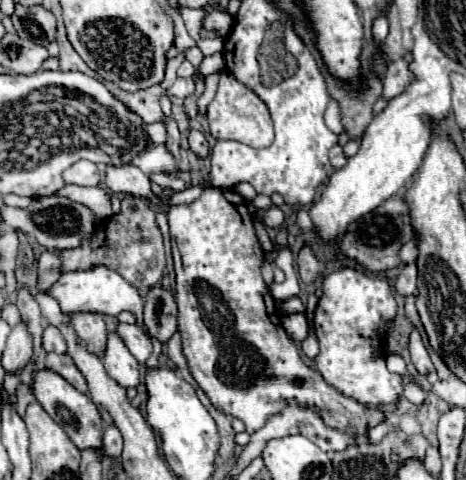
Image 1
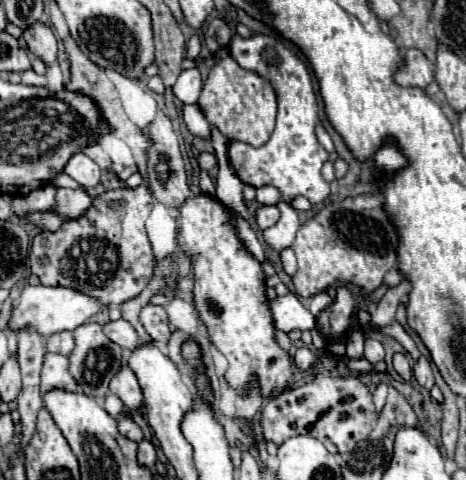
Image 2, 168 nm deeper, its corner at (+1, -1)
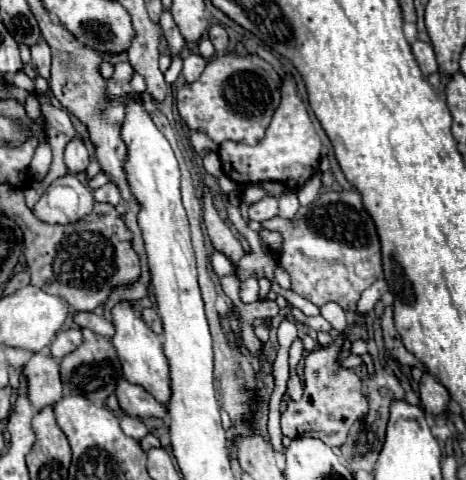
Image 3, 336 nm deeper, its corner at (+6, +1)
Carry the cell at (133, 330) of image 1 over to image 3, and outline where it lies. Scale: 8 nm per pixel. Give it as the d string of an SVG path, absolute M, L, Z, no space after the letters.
M76 313L74 321L76 321L80 327L92 329L94 333L104 335L104 337L110 337L110 339L112 339L114 333L116 333L116 327L114 327L110 321L106 321L104 317L96 315L96 313Z

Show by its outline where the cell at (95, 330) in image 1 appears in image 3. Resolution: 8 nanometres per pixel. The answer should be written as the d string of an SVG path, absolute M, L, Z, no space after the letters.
M82 329L82 337L84 337L82 345L76 351L62 357L62 361L60 361L64 393L66 395L84 395L86 399L100 405L106 401L108 395L114 393L114 387L122 379L122 367L118 361L118 353L108 337L96 335L90 329Z

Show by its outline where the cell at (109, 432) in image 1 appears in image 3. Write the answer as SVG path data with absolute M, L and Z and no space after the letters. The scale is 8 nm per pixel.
M124 415L124 417L120 419L120 427L122 427L122 431L124 431L128 437L132 437L132 439L136 439L136 441L140 441L140 439L148 433L146 425L142 423L142 419L130 417L130 415Z

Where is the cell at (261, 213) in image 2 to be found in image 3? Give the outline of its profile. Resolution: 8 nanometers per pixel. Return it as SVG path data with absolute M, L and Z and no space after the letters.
M264 197L258 203L250 205L248 217L252 221L268 221L278 215L278 199L276 197Z

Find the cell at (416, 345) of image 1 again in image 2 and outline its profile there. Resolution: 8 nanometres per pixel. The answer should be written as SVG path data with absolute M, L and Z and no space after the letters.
M421 357L415 367L415 379L419 381L419 385L423 385L425 389L431 389L433 387L433 373L431 373L431 367L429 367L429 361L425 357Z

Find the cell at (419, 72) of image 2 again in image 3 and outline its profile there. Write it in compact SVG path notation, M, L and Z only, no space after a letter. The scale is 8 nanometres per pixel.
M414 41L412 43L412 53L414 53L414 57L418 61L418 67L420 67L420 71L422 71L424 77L428 77L434 71L438 71L438 67L434 67L434 51L432 51L430 43Z

